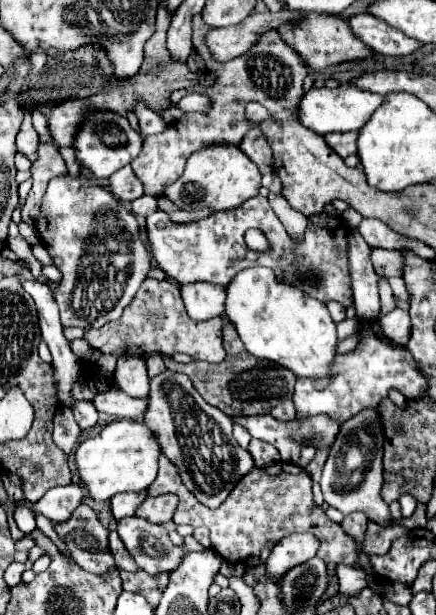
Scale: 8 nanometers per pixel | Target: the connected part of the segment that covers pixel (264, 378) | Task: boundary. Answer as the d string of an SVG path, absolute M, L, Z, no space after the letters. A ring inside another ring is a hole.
M223 316L223 346L225 346L225 360L221 364L209 364L209 362L191 362L191 364L179 364L171 356L163 356L165 366L173 372L183 372L191 378L195 390L215 408L223 410L227 416L237 414L269 414L271 408L281 404L283 400L293 398L293 386L295 386L295 374L291 370L277 366L267 360L257 360L255 356L247 354L243 342L239 340L239 334L231 320Z

